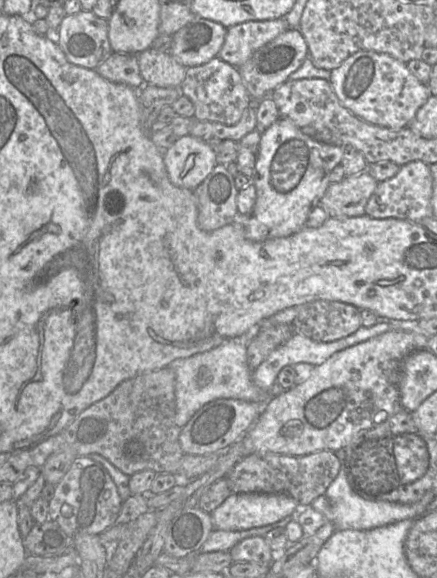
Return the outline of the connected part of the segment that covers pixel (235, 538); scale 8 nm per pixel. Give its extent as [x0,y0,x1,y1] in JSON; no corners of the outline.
[200,514,294,552]

